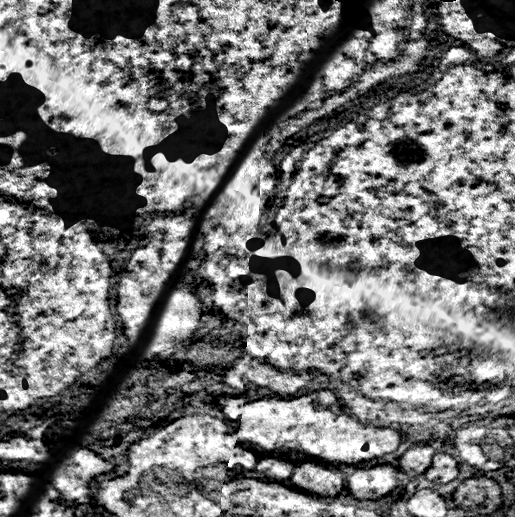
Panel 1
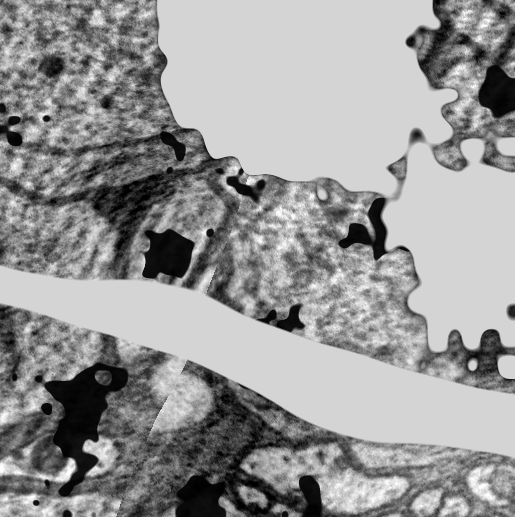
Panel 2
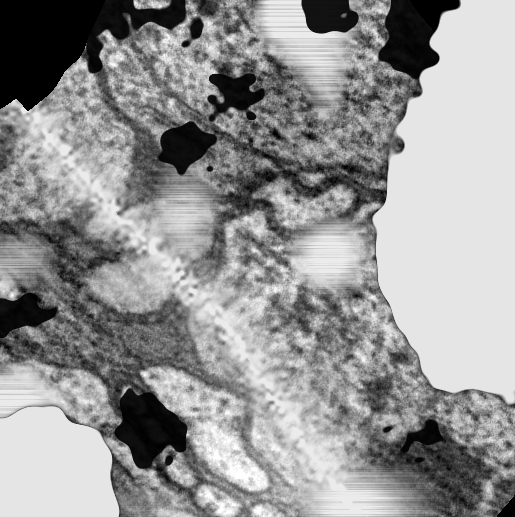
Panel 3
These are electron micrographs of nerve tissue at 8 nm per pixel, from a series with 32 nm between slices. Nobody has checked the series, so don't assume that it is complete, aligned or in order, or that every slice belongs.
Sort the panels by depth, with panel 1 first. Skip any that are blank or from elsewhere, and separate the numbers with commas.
1, 2, 3

